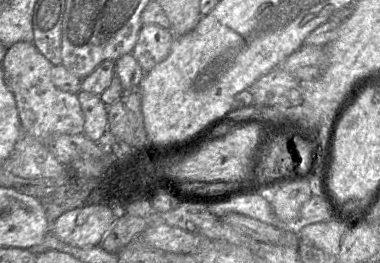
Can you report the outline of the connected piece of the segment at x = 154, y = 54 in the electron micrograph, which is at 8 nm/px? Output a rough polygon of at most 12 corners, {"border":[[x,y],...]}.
{"border":[[159,25],[141,27],[132,54],[144,72],[168,56],[174,38]]}

